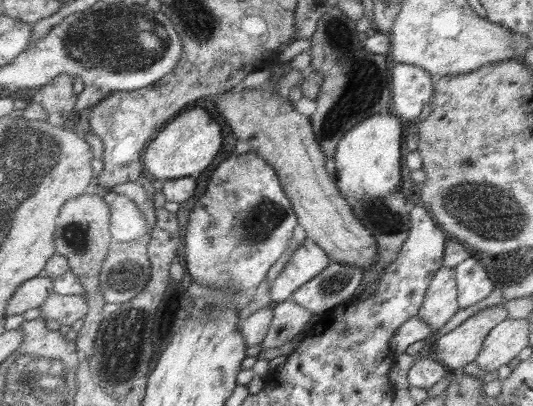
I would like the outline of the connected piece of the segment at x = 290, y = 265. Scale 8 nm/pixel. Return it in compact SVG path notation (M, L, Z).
M305 238L299 248L295 248L284 264L284 268L271 281L268 290L273 302L283 302L289 299L291 292L317 276L330 263L327 254L312 240Z

